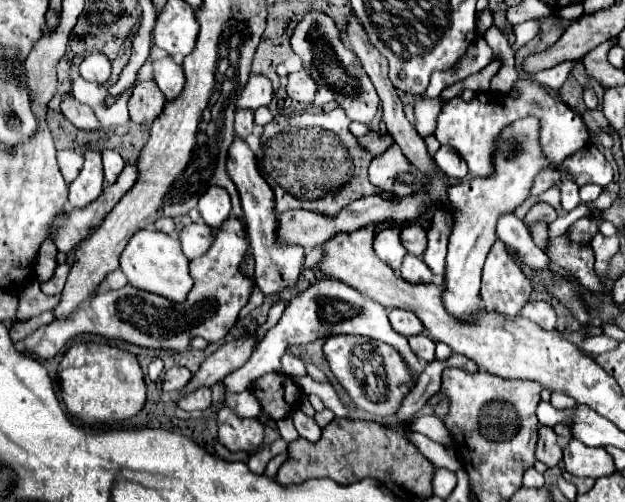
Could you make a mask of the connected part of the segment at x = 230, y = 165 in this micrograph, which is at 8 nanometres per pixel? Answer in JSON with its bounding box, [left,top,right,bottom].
[227,136,305,294]

